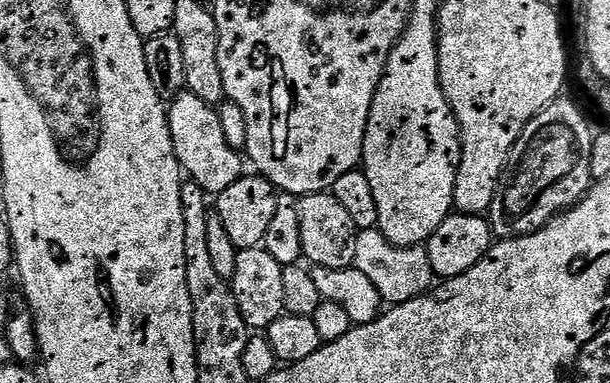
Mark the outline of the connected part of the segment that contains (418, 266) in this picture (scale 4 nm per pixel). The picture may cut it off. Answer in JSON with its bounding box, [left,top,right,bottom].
[353,227,435,306]

